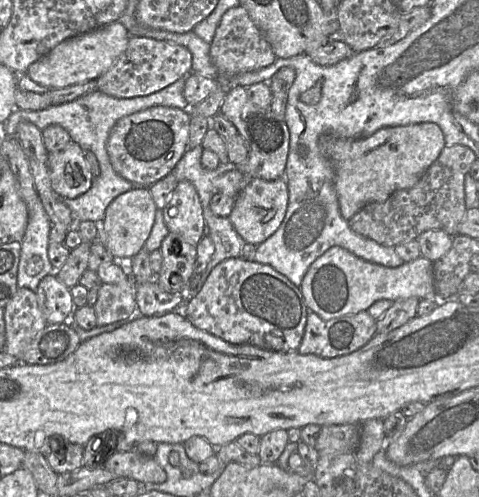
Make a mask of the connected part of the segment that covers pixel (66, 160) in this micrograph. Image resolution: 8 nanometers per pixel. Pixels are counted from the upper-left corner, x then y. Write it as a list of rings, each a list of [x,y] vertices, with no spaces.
[[[74,141],[61,151],[48,153],[53,190],[64,199],[75,199],[92,186],[93,175],[85,151]]]

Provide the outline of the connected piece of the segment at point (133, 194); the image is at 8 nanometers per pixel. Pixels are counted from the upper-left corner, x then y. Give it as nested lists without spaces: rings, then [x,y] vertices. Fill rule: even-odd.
[[[135,187],[119,195],[107,207],[98,238],[112,256],[128,265],[128,261],[144,247],[155,222],[157,207],[148,188]]]

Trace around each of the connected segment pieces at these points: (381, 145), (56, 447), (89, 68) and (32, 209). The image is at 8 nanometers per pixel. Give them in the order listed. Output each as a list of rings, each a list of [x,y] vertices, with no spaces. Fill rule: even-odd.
[[[435,123],[382,128],[358,139],[320,137],[320,147],[331,161],[339,211],[345,220],[373,202],[384,202],[394,192],[412,188],[439,157],[445,147],[444,135]]]
[[[53,435],[49,445],[51,453],[46,459],[58,475],[76,471],[83,466],[83,445],[70,443],[60,435]]]
[[[119,21],[84,34],[66,39],[46,55],[31,64],[27,75],[36,83],[50,89],[65,88],[96,80],[108,71],[126,50],[130,35]]]
[[[37,199],[33,205],[29,205],[29,217],[28,225],[25,231],[25,235],[21,241],[21,253],[20,261],[18,265],[18,276],[17,276],[17,286],[20,288],[28,288],[32,291],[36,291],[40,281],[47,275],[57,276],[57,271],[52,267],[49,257],[48,257],[48,245],[49,245],[49,232],[52,226],[52,223],[49,219],[48,214],[45,211],[45,208],[41,202],[41,199]]]

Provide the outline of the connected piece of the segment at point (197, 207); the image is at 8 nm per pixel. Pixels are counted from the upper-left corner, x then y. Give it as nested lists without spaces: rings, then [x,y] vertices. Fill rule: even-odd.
[[[178,182],[162,211],[169,232],[183,236],[188,243],[197,245],[207,234],[199,196],[191,182]]]

